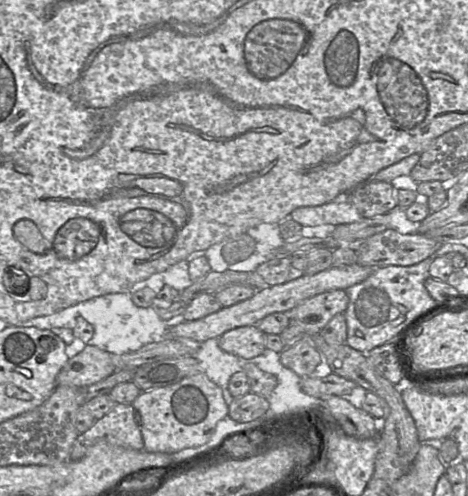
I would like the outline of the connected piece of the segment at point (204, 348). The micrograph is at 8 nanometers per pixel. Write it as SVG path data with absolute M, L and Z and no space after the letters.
M211 338L202 342L197 351L194 352L194 358L197 359L200 363L200 366L202 367L202 372L204 372L213 383L215 383L222 389L223 398L226 404L229 406L234 399L234 397L230 394L228 390L229 380L234 373L243 371L244 361L250 360L242 360L241 358L233 354L223 351L218 346L218 340L216 338Z

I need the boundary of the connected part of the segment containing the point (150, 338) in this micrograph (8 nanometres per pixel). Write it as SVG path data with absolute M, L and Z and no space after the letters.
M111 293L80 302L48 316L33 318L18 327L35 327L41 330L52 330L53 328L73 330L78 317L84 318L94 328L94 335L88 344L115 355L134 352L144 345L160 342L168 337L169 328L185 321L183 315L164 321L157 315L153 306L146 308L136 306L132 301L131 293Z

